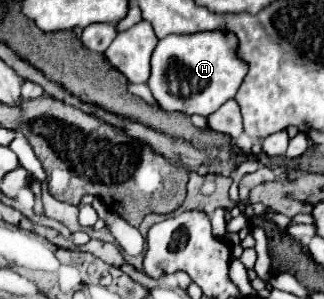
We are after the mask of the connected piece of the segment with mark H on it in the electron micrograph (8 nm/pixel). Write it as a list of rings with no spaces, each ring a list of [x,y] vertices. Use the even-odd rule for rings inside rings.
[[[223,32],[171,34],[159,40],[151,56],[151,76],[147,80],[159,108],[165,112],[183,112],[187,116],[207,116],[233,98],[247,74],[247,64],[237,58],[235,46],[237,38]]]

